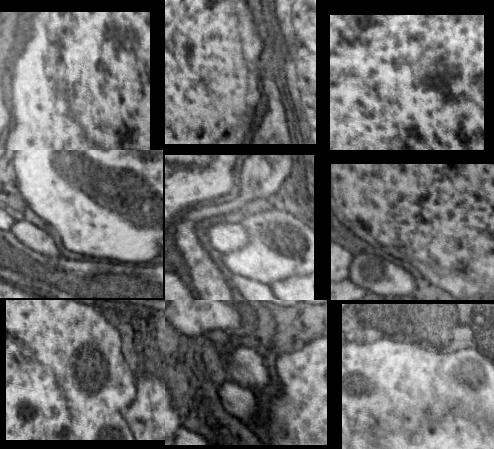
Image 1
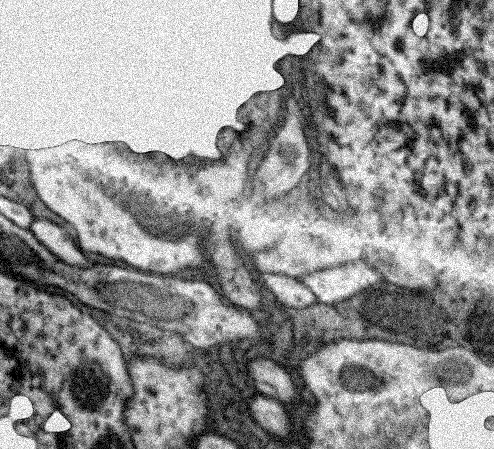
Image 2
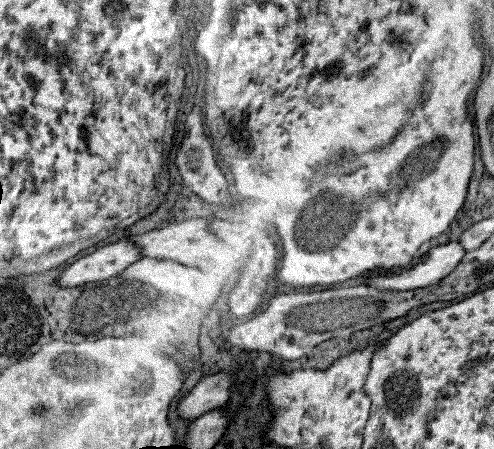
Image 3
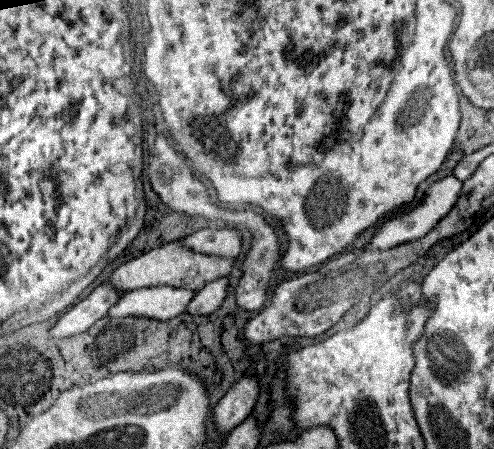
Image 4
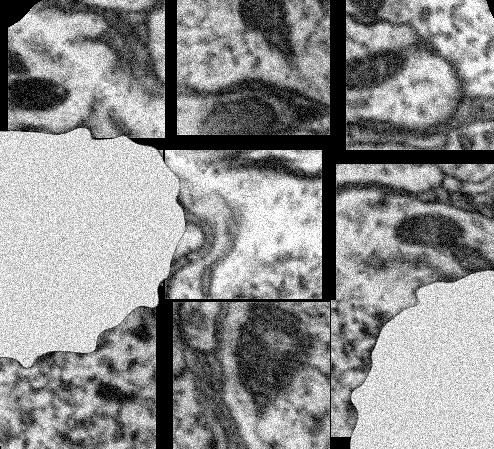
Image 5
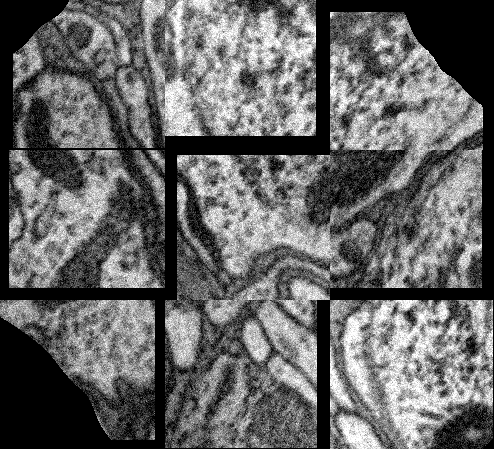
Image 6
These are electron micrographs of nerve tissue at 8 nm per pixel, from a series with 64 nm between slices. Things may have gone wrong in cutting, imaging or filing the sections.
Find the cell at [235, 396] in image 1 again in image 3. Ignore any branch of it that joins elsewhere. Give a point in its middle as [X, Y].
[201, 434]

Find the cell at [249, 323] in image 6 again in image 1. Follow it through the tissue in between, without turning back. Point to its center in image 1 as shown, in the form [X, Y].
[260, 295]

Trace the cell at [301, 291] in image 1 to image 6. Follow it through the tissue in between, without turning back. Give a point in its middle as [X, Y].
[287, 375]

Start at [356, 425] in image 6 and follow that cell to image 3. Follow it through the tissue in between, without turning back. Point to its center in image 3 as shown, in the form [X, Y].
[107, 261]

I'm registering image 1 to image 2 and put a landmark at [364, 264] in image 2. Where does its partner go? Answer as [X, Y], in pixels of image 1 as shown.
[360, 281]

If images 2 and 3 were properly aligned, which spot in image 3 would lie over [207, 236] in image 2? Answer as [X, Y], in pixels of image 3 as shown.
[284, 244]

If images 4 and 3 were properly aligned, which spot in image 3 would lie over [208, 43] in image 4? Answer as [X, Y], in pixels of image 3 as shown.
[255, 43]

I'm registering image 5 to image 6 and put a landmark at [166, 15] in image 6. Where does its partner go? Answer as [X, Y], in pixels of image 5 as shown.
[449, 253]

